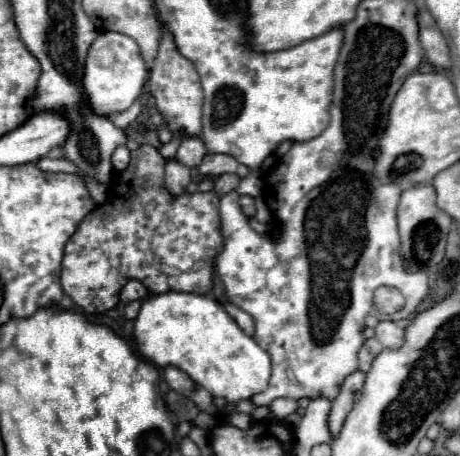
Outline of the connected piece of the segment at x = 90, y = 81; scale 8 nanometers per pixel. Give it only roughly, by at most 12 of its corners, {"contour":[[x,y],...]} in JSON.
{"contour":[[113,31],[89,47],[81,81],[101,117],[121,113],[149,71],[139,45]]}

